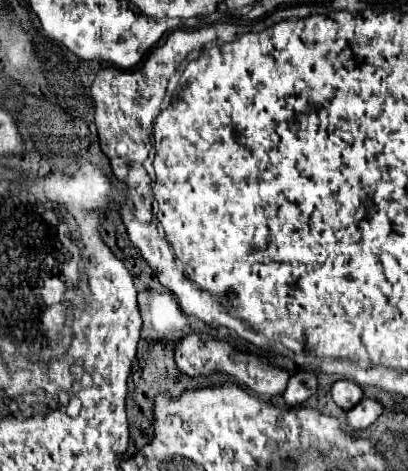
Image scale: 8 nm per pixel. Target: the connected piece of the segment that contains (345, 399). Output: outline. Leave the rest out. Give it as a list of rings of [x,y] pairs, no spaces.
[[[337,380],[331,392],[335,404],[339,404],[345,410],[351,410],[355,404],[359,404],[359,400],[363,400],[363,390],[351,380]]]

